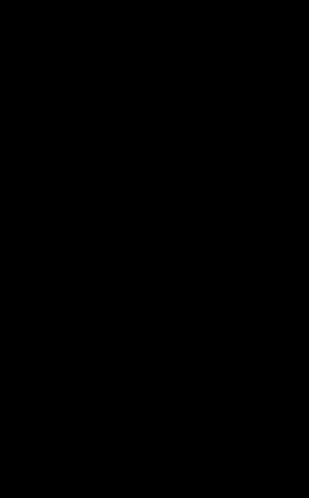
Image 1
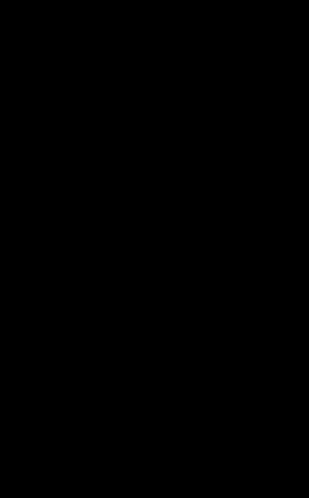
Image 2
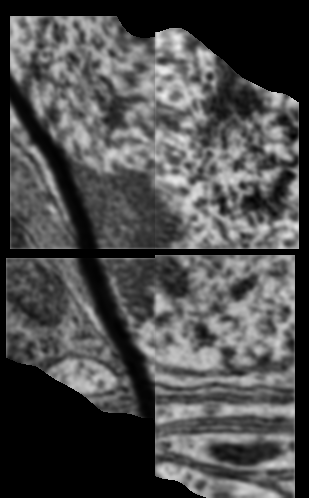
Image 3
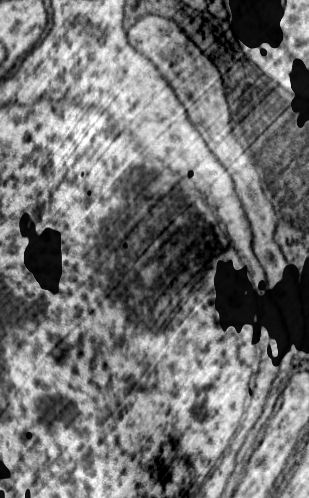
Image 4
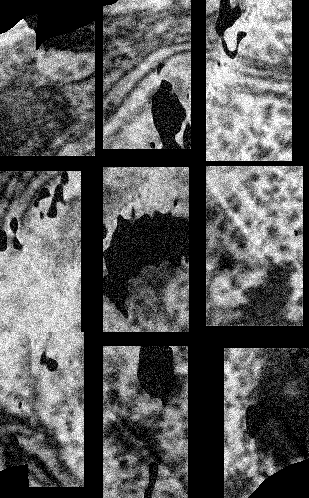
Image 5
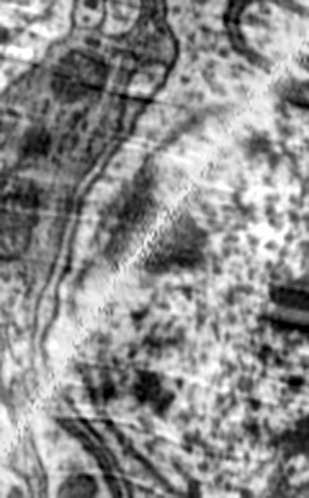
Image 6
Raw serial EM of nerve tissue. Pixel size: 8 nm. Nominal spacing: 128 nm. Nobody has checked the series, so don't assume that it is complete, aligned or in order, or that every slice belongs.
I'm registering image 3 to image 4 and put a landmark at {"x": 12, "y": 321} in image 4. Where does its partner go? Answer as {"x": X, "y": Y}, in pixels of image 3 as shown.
{"x": 228, "y": 135}

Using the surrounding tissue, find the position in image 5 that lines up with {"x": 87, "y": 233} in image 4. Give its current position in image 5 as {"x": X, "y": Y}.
{"x": 139, "y": 325}

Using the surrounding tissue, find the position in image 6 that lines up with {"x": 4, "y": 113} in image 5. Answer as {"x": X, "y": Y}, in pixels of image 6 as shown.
{"x": 15, "y": 184}

